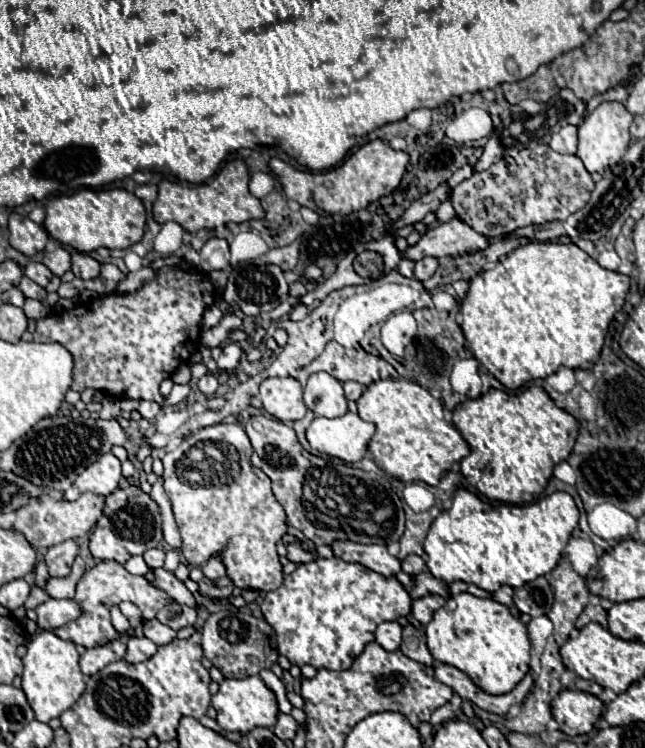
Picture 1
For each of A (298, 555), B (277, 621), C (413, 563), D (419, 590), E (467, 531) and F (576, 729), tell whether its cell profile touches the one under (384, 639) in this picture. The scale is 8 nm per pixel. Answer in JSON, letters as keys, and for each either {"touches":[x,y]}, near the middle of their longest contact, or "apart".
{"A":"apart","B":{"touches":[381,624]},"C":"apart","D":"apart","E":"apart","F":"apart"}

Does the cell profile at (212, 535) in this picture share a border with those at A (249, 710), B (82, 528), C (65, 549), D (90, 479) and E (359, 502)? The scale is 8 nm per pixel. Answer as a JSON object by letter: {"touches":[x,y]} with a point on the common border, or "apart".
{"A":"apart","B":"apart","C":"apart","D":"apart","E":{"touches":[275,497]}}

